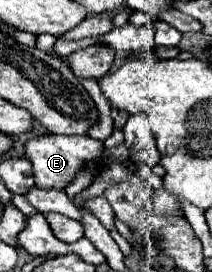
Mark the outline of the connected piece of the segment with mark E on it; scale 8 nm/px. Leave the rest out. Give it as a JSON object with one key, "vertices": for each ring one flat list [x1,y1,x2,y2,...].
{"vertices":[[39,134,25,144,27,160,33,164,35,188,39,190,65,190,89,160,101,158,101,152,103,152,103,144,89,136]]}

